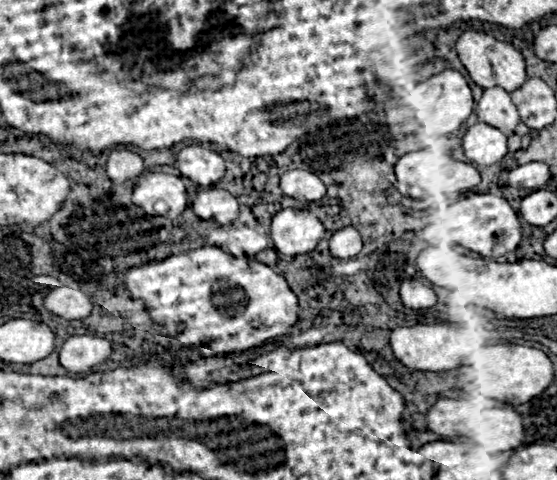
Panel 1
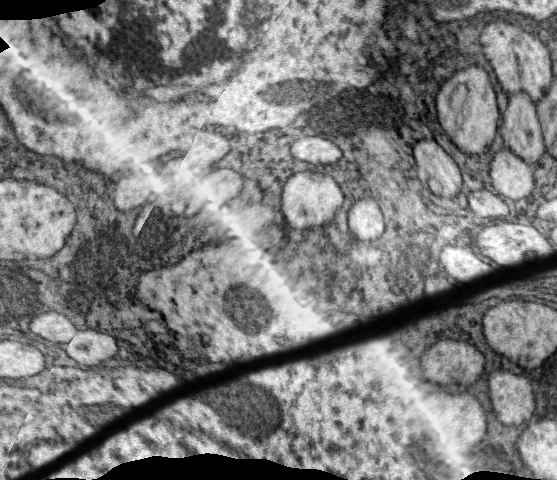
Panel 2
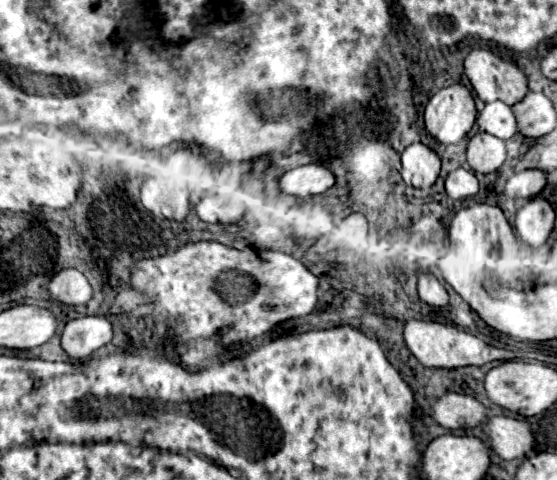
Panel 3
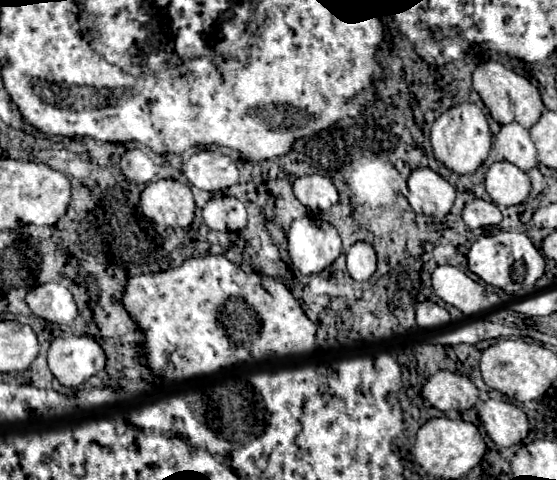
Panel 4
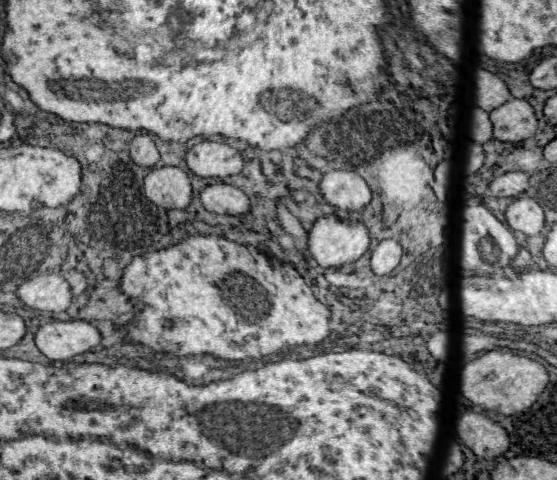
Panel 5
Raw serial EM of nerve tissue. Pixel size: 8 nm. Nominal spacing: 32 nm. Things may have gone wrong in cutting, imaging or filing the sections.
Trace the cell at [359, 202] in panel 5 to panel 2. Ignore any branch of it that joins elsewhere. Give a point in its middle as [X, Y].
[316, 150]

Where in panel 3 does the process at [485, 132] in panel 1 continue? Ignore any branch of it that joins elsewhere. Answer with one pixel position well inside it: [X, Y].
[484, 153]

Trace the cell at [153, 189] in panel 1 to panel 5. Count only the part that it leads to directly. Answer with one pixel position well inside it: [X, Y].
[167, 186]

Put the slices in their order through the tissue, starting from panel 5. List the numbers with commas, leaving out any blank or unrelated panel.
5, 4, 3, 2, 1

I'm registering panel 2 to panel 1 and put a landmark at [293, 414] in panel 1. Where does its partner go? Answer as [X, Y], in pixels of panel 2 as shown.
[282, 374]

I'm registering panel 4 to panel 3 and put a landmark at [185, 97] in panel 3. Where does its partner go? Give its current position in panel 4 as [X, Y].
[201, 108]

